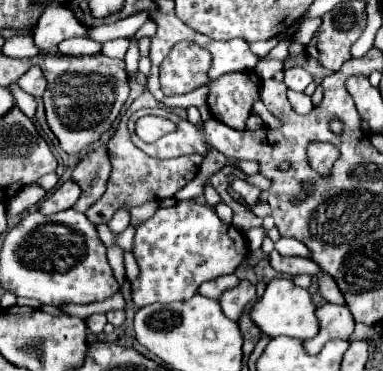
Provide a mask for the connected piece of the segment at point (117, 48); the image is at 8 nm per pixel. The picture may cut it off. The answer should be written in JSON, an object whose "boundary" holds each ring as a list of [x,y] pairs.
{"boundary":[[[113,39],[113,41],[103,43],[101,53],[103,53],[103,55],[107,55],[107,57],[117,57],[117,59],[123,59],[123,57],[125,57],[127,47],[129,47],[129,41],[127,41],[127,39]]]}

